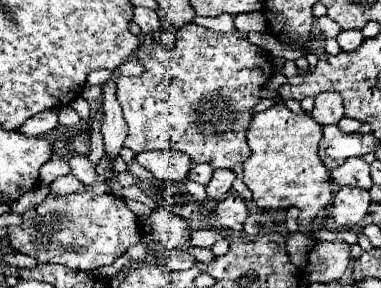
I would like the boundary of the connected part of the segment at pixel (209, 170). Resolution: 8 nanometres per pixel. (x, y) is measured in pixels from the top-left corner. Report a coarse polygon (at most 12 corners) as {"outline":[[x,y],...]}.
{"outline":[[193,165],[187,177],[207,185],[213,167]]}

